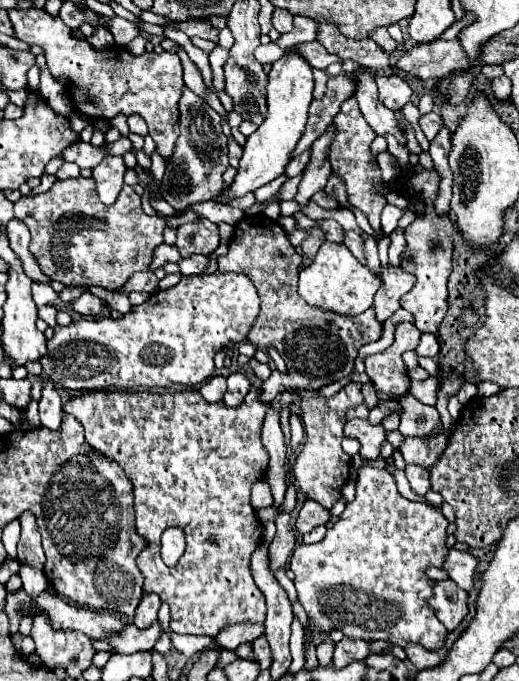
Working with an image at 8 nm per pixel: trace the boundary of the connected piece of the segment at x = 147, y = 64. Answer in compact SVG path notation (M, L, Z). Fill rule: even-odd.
M37 8L11 10L9 18L17 39L45 50L51 76L69 80L69 96L81 114L105 120L117 114L139 114L149 126L149 136L155 140L159 156L169 162L179 136L179 98L183 94L183 66L177 54L145 52L133 56L123 46L95 50L87 40L69 34L71 30L59 18ZM77 92L83 94L85 102L81 103Z

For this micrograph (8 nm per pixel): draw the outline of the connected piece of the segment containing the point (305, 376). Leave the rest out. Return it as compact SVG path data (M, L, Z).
M247 216L247 222L239 222L235 238L229 244L229 252L219 258L221 272L241 272L251 278L261 298L261 314L249 332L249 342L259 350L273 346L287 364L287 374L275 370L267 382L263 382L259 398L271 404L277 394L287 388L319 390L333 384L353 372L357 352L363 344L381 338L383 326L375 318L375 310L369 308L357 316L341 316L309 306L297 292L297 276L303 258L289 244L285 230L265 216Z

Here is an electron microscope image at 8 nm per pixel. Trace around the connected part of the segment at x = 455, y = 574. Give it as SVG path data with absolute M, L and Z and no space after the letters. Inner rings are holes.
M451 548L443 568L451 576L451 580L457 582L459 588L471 592L473 590L473 576L475 576L477 564L479 564L479 558L475 558L473 554L459 552L459 550Z

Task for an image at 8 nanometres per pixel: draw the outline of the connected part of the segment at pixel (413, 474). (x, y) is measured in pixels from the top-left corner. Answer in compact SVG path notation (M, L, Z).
M407 464L405 468L405 476L413 488L415 494L425 494L429 488L431 488L431 482L429 482L429 472L421 466L415 466L415 464Z

